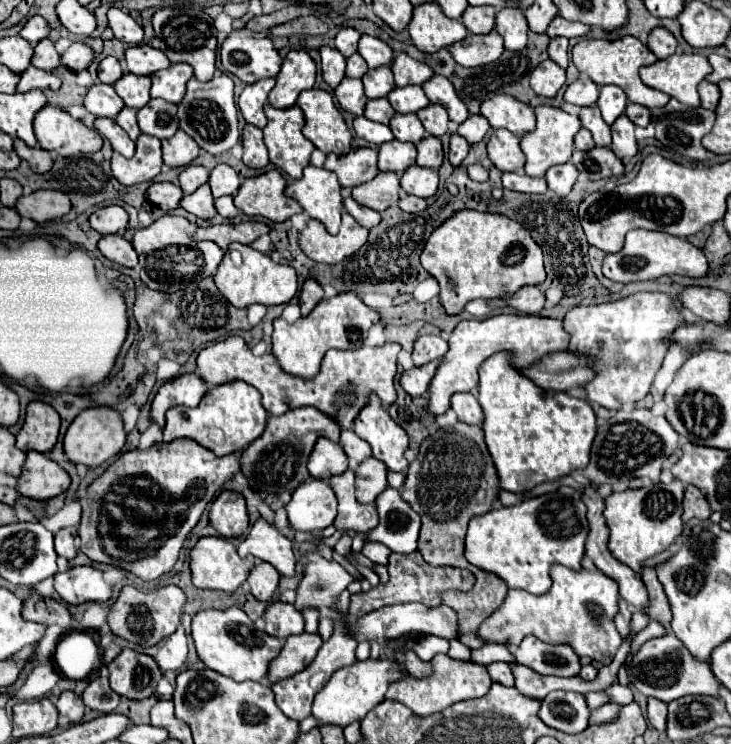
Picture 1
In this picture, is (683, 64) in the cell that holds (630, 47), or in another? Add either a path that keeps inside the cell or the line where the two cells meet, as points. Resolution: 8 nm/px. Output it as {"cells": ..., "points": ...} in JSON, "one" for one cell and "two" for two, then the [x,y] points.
{"cells":"two","points":[[657,60],[653,65],[643,66],[639,70],[640,79],[648,87],[662,91],[662,93],[669,95],[671,98]]}

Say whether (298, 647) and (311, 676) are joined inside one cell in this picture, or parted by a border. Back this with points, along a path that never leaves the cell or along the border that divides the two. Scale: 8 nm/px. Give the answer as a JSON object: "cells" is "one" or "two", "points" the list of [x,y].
{"cells":"two","points":[[271,686],[274,686],[278,681],[293,677],[296,673],[306,669],[315,659],[323,642]]}

